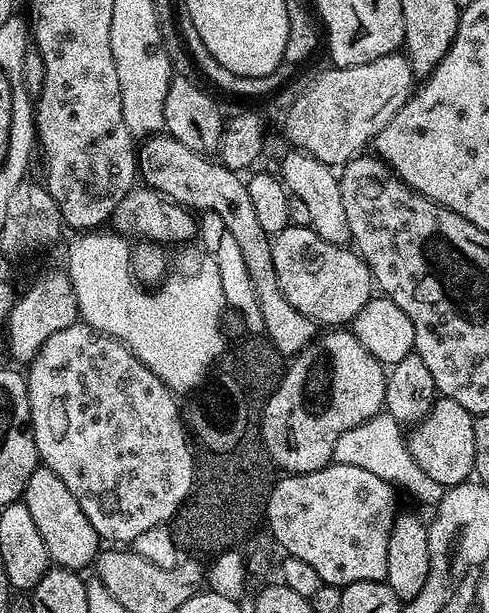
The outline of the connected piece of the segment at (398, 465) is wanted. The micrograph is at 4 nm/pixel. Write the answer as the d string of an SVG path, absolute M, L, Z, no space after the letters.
M386 409L372 419L366 419L361 425L341 433L341 437L337 437L337 445L333 445L333 460L341 465L357 465L357 469L369 469L369 473L374 473L396 488L404 487L417 502L428 503L428 508L434 509L443 499L445 488L433 481L433 477L429 477L429 473L425 473L417 461L413 461L413 453L409 453L407 448L404 428Z

